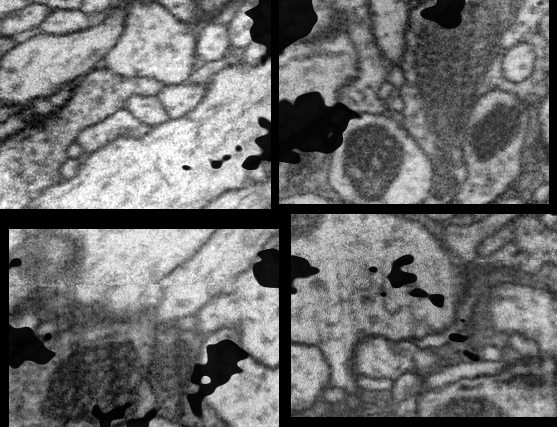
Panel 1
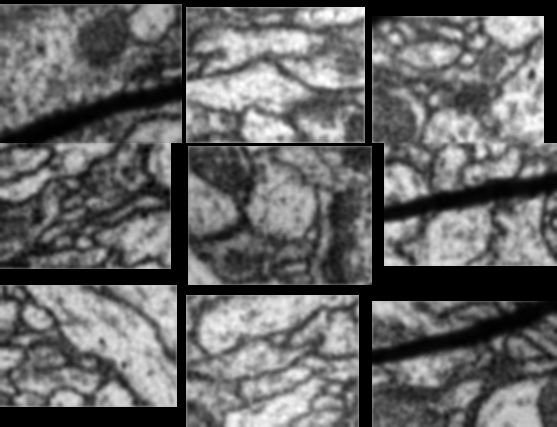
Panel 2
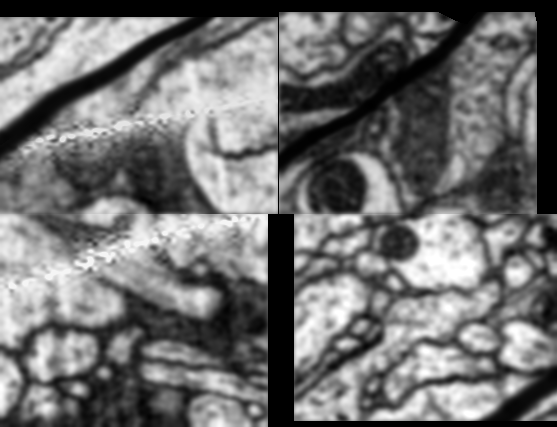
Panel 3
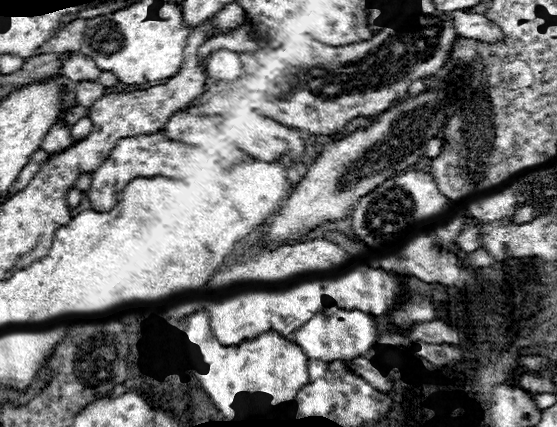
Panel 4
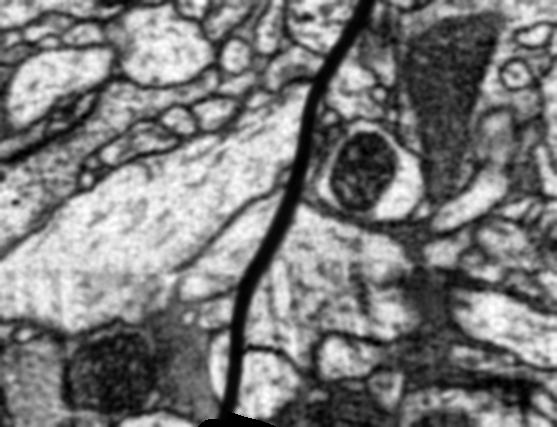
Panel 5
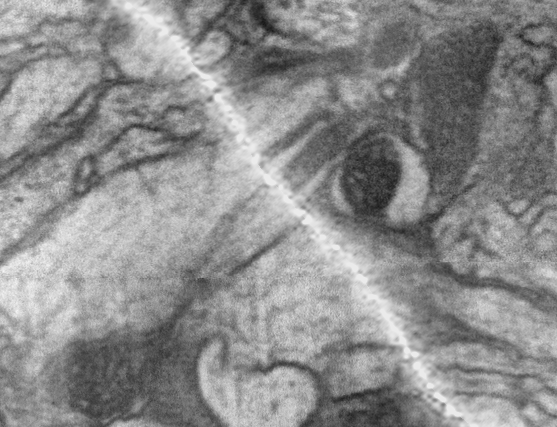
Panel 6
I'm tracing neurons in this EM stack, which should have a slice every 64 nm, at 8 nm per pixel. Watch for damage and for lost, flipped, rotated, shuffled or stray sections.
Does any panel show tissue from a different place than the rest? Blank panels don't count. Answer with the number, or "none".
2

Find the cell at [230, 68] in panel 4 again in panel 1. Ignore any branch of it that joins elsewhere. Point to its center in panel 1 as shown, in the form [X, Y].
[212, 45]

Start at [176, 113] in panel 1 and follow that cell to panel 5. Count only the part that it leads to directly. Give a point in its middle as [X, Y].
[216, 112]

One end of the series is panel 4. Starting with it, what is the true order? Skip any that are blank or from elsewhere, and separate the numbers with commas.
4, 3, 6, 5, 1

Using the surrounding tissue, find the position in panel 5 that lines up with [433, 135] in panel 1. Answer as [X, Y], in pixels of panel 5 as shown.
[429, 141]

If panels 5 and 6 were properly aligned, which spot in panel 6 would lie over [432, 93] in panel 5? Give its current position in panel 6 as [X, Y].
[440, 90]

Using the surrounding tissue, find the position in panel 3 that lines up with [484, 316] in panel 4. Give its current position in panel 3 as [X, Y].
[199, 330]

